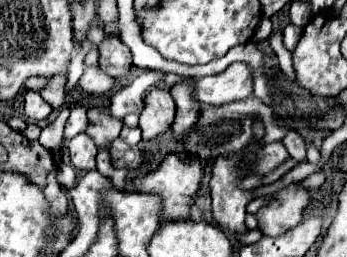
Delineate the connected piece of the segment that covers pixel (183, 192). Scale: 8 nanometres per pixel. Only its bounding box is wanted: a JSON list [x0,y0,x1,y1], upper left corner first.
[131,155,199,219]

